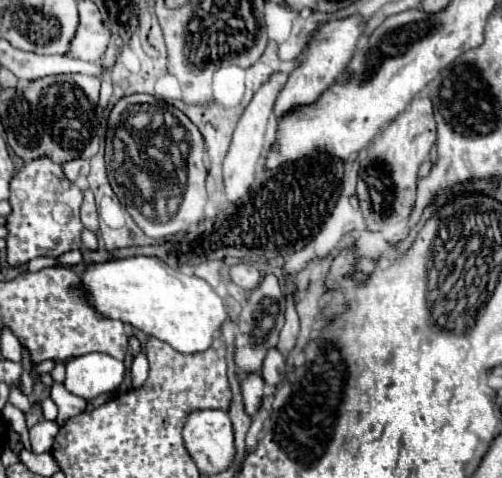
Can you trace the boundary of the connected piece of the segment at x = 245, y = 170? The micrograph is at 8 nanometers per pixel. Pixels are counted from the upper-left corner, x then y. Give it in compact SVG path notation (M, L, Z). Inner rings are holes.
M284 72L274 74L270 78L270 82L266 82L256 92L250 106L246 108L246 112L242 114L242 118L238 122L238 128L236 128L234 138L232 138L232 146L230 146L230 150L226 154L226 160L224 160L224 194L226 194L230 204L238 204L242 200L242 196L248 192L250 184L254 182L254 172L258 170L260 158L264 154L264 134L266 134L268 120L272 116L270 110L272 110L272 106L276 102L276 96L278 96L278 92L280 92L280 88L284 86L286 80L288 80L288 74L284 74Z

